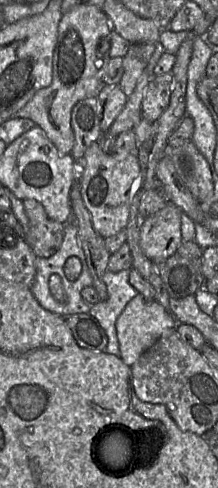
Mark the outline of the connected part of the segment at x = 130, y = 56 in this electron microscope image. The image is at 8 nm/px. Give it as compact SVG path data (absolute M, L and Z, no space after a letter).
M156 42L131 44L127 54L123 57L124 73L119 86L129 97L142 75L146 70L152 54L156 48Z

